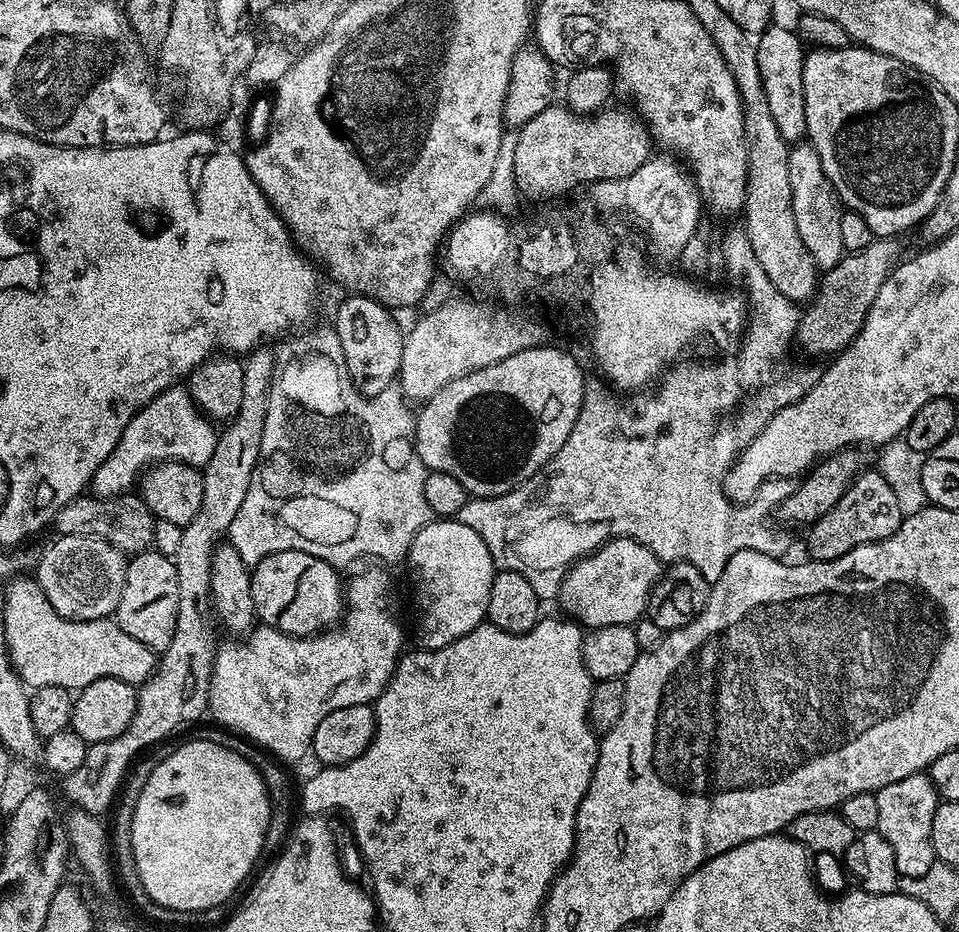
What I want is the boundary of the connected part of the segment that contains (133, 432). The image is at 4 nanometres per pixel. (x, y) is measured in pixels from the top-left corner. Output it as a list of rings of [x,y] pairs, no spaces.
[[[187,387],[167,388],[130,418],[126,430],[122,430],[122,438],[118,438],[118,446],[110,450],[110,458],[106,458],[92,476],[91,495],[111,498],[131,493],[145,471],[163,460],[177,460],[192,468],[203,469],[210,462],[216,445],[218,432],[212,428],[215,428],[213,421],[192,401]]]

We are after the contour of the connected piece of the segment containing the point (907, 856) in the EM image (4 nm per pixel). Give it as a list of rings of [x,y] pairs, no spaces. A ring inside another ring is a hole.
[[[916,772],[910,778],[890,782],[876,793],[876,797],[878,798],[878,826],[875,831],[880,832],[882,838],[886,838],[886,842],[890,842],[890,847],[894,850],[894,863],[898,865],[900,875],[918,878],[919,875],[930,870],[931,864],[937,861],[932,845],[932,827],[936,808],[942,801],[936,792],[934,782],[924,772]]]

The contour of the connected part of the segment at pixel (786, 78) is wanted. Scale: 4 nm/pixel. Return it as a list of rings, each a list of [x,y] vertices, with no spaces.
[[[770,26],[759,33],[756,40],[758,50],[758,70],[762,74],[762,86],[766,90],[766,102],[770,105],[770,115],[782,133],[782,138],[789,142],[800,142],[807,137],[806,102],[802,86],[802,66],[806,55],[799,39],[787,40],[788,32],[784,28]]]

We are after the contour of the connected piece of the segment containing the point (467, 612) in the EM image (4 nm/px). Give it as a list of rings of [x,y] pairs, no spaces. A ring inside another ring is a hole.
[[[460,518],[433,519],[414,538],[406,557],[412,571],[412,588],[416,591],[416,608],[420,611],[420,640],[425,649],[450,646],[458,638],[470,634],[479,624],[485,623],[490,602],[490,586],[498,569],[492,561],[486,542]]]

